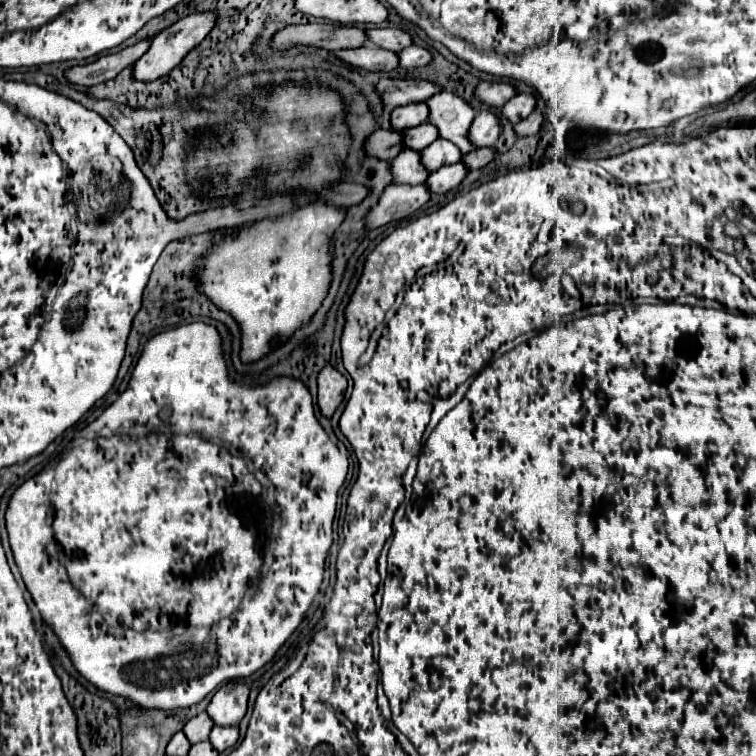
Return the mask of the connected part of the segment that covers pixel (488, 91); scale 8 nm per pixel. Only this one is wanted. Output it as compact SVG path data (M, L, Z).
M481 81L477 87L477 97L491 107L501 107L501 105L505 105L505 101L509 101L515 95L517 95L515 87L509 83L501 83L501 81L497 81L497 83Z

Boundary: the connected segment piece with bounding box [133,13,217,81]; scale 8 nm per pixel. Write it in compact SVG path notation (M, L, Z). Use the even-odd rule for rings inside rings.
M193 13L189 17L179 19L171 27L163 29L159 35L153 37L149 51L133 65L133 77L137 77L139 81L155 81L155 79L167 75L175 65L181 63L181 59L193 47L197 47L205 39L205 35L209 35L209 31L213 29L213 21L217 21L217 17L213 17L213 13Z

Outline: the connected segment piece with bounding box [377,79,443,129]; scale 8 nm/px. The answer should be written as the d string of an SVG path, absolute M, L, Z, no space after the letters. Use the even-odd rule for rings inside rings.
M381 79L377 83L377 91L381 93L384 104L381 128L389 129L390 112L393 107L427 101L429 97L443 91L443 87L439 87L437 83L419 81L419 79Z

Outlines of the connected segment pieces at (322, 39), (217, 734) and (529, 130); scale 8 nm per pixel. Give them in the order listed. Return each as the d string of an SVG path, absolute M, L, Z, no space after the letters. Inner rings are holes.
M337 23L289 25L275 35L273 47L287 49L291 45L313 45L329 51L341 51L341 49L363 47L367 39L369 37L365 37L365 29L337 25Z
M215 725L211 735L209 735L209 741L213 743L213 747L217 751L225 751L229 747L233 747L239 739L239 727L237 725L231 725L231 727L219 727Z
M537 109L537 111L533 111L533 113L531 113L527 119L519 121L519 123L515 125L515 133L517 133L519 137L535 135L535 133L539 133L539 129L541 129L543 121L545 121L545 113Z

